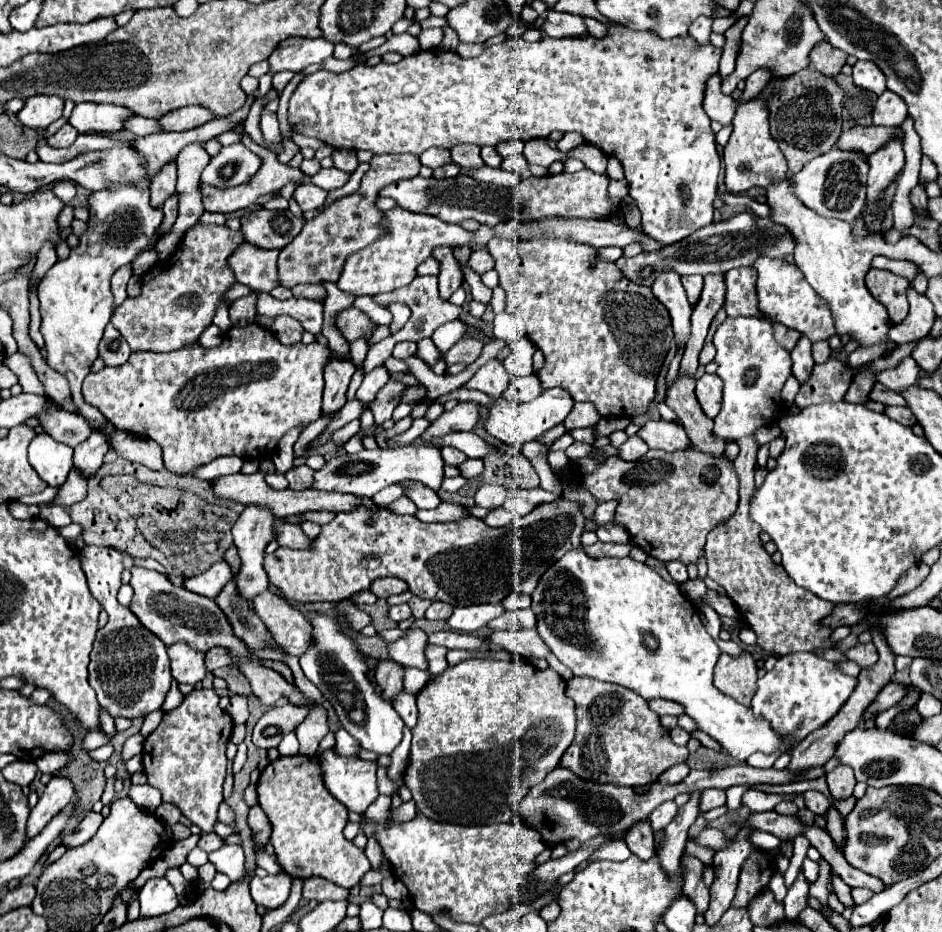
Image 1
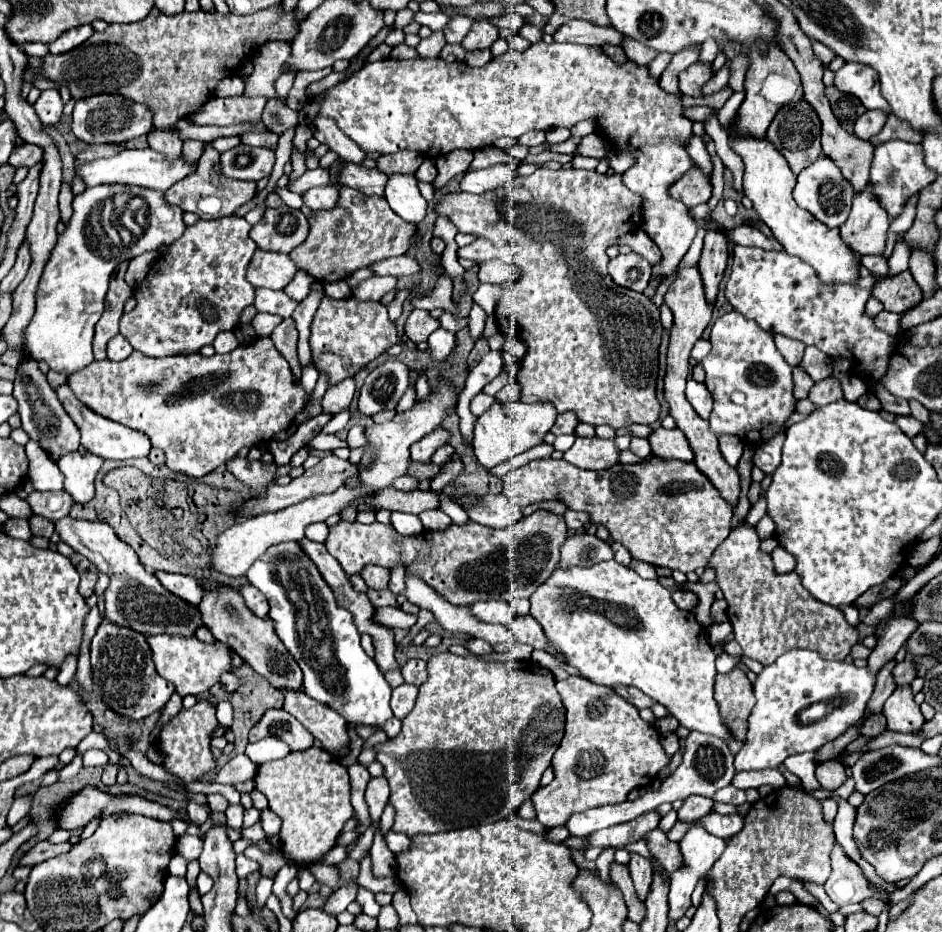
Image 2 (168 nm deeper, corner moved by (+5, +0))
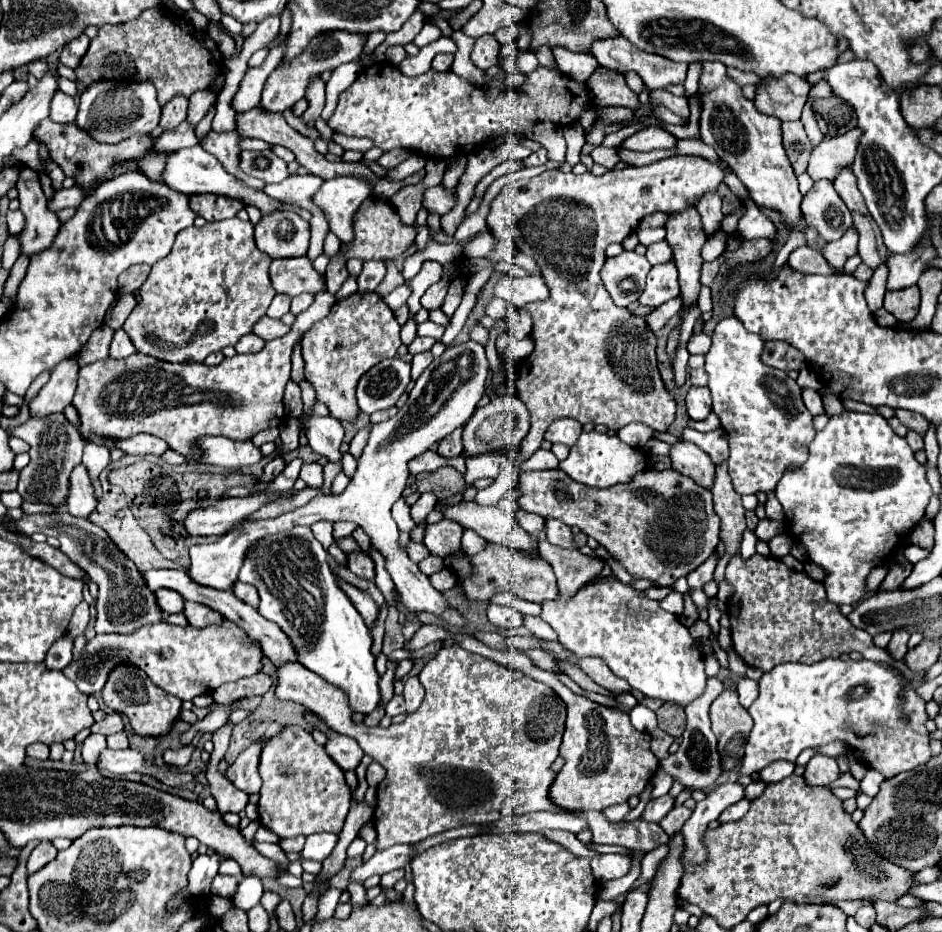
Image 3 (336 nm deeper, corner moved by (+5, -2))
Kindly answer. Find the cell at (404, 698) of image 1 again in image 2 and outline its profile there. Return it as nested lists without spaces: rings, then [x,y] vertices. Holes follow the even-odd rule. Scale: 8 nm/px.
[[[402,683],[400,687],[392,689],[390,707],[394,711],[394,717],[404,719],[410,713],[410,709],[414,707],[416,695],[418,695],[418,687],[416,685],[410,685],[410,683]]]

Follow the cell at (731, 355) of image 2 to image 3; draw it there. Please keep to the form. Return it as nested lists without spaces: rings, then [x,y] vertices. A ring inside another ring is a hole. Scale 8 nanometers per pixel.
[[[738,317],[722,319],[712,333],[712,347],[706,353],[706,373],[710,375],[710,391],[714,399],[714,413],[720,417],[722,429],[730,441],[730,457],[728,457],[728,475],[732,479],[734,491],[740,495],[756,495],[758,491],[774,491],[776,483],[782,479],[786,469],[800,467],[808,459],[806,447],[812,443],[816,429],[812,423],[810,411],[802,401],[802,389],[794,379],[786,375],[786,371],[768,367],[760,361],[764,349],[764,339],[744,329]]]

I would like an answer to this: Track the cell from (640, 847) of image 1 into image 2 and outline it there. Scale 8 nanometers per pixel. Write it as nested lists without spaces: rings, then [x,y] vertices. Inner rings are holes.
[[[632,853],[632,859],[628,863],[628,869],[630,869],[630,877],[634,881],[636,893],[644,901],[644,897],[646,897],[646,893],[650,889],[650,881],[652,881],[652,865],[640,853]]]

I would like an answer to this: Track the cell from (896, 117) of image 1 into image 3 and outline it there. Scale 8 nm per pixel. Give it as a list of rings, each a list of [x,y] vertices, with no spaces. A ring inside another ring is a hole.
[[[852,129],[838,137],[824,137],[822,143],[812,147],[808,161],[808,175],[814,181],[834,181],[842,169],[848,169],[854,161],[860,129]]]

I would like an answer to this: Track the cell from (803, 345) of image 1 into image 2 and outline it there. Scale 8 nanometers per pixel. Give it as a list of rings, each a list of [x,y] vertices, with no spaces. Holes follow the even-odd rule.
[[[796,365],[794,367],[794,397],[796,399],[806,399],[812,385],[814,385],[812,377],[800,365]]]

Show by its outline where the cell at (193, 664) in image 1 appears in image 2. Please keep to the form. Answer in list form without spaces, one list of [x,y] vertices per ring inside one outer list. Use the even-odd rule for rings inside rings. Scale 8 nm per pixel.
[[[150,635],[148,637],[152,659],[156,665],[156,671],[174,683],[176,693],[182,697],[186,695],[200,695],[202,691],[208,691],[216,681],[220,681],[220,675],[224,671],[232,671],[230,657],[228,657],[228,645],[222,643],[202,643],[196,637],[178,637],[178,635]]]

